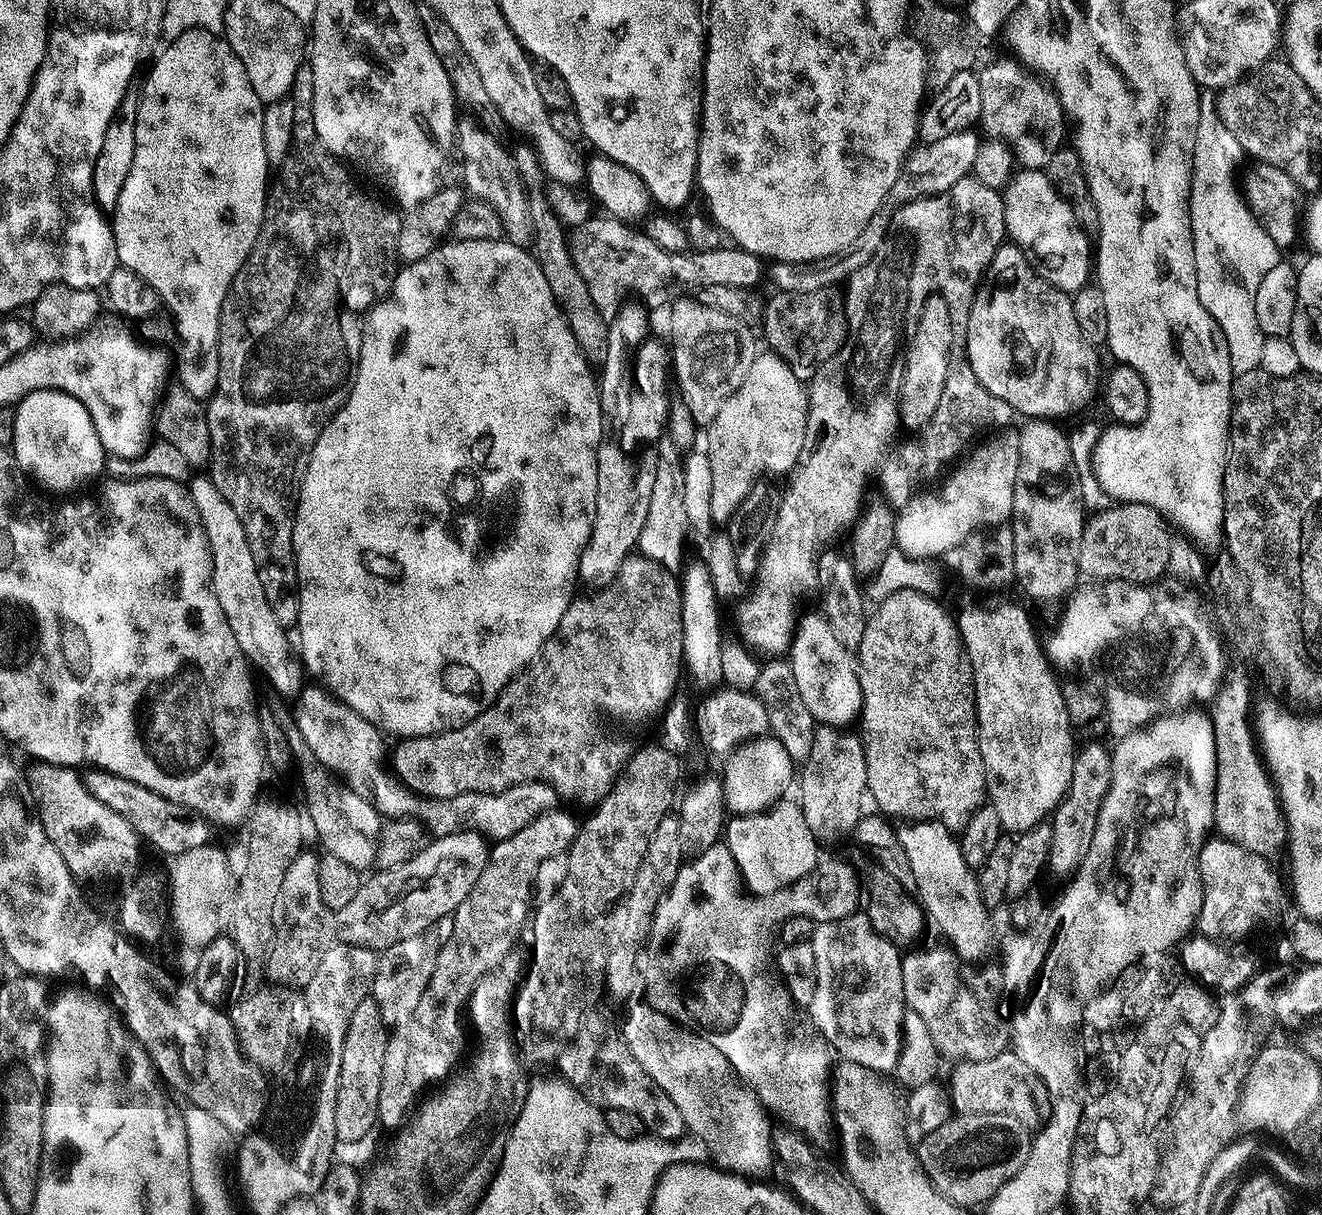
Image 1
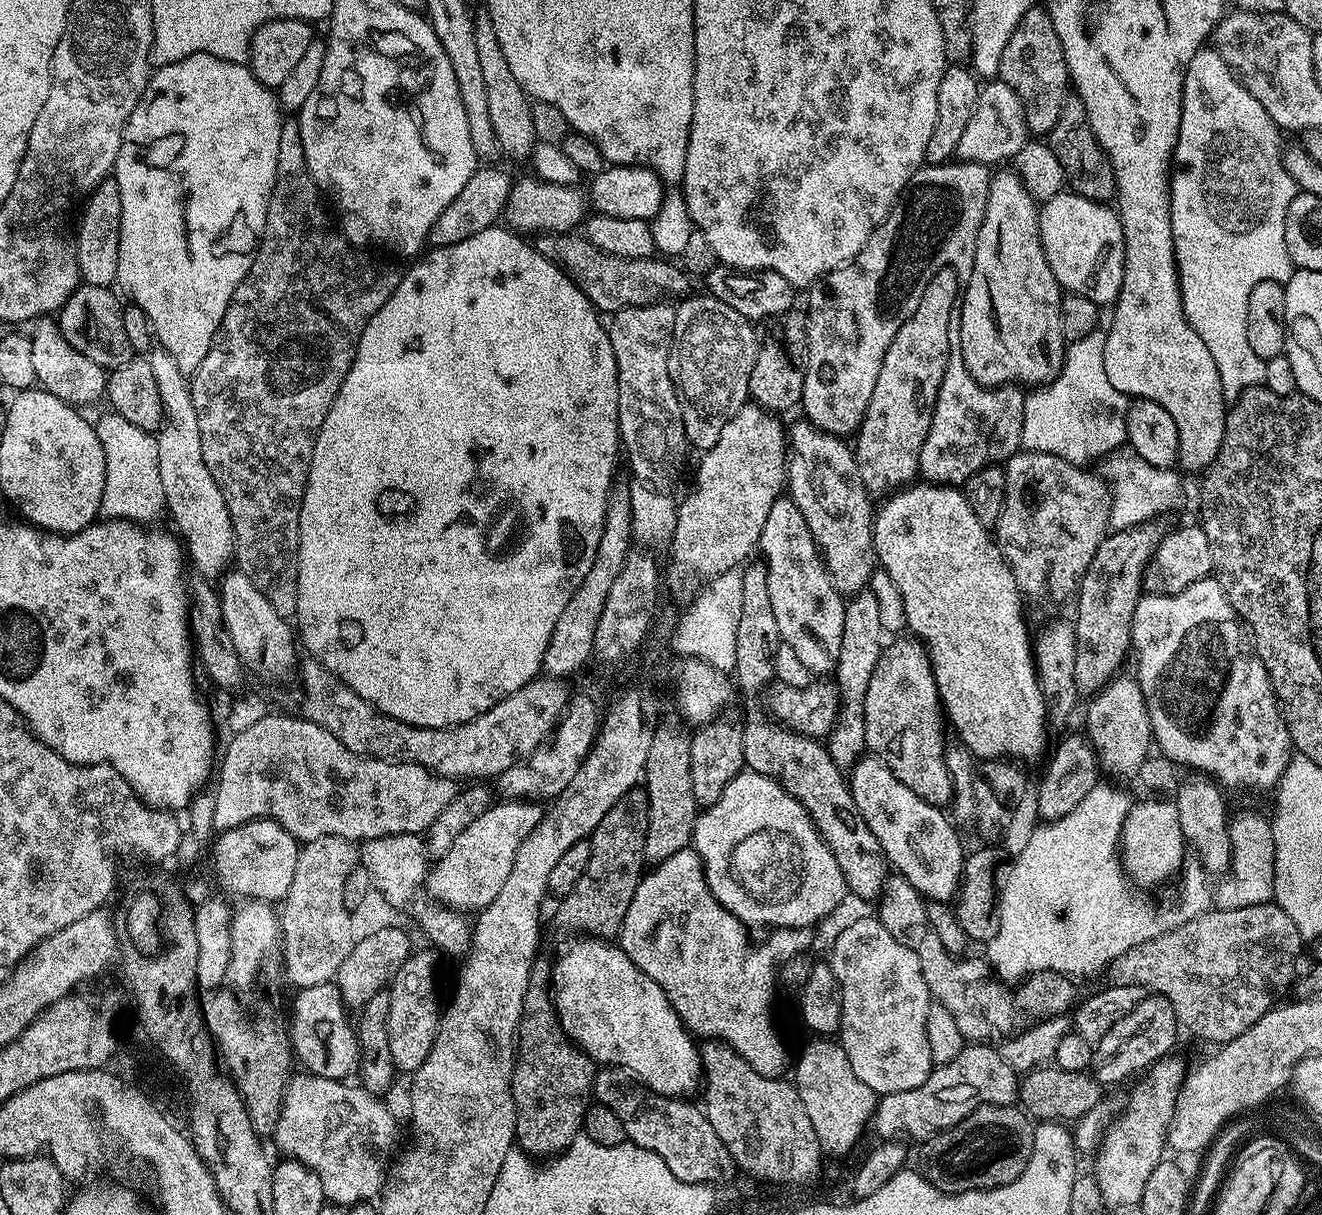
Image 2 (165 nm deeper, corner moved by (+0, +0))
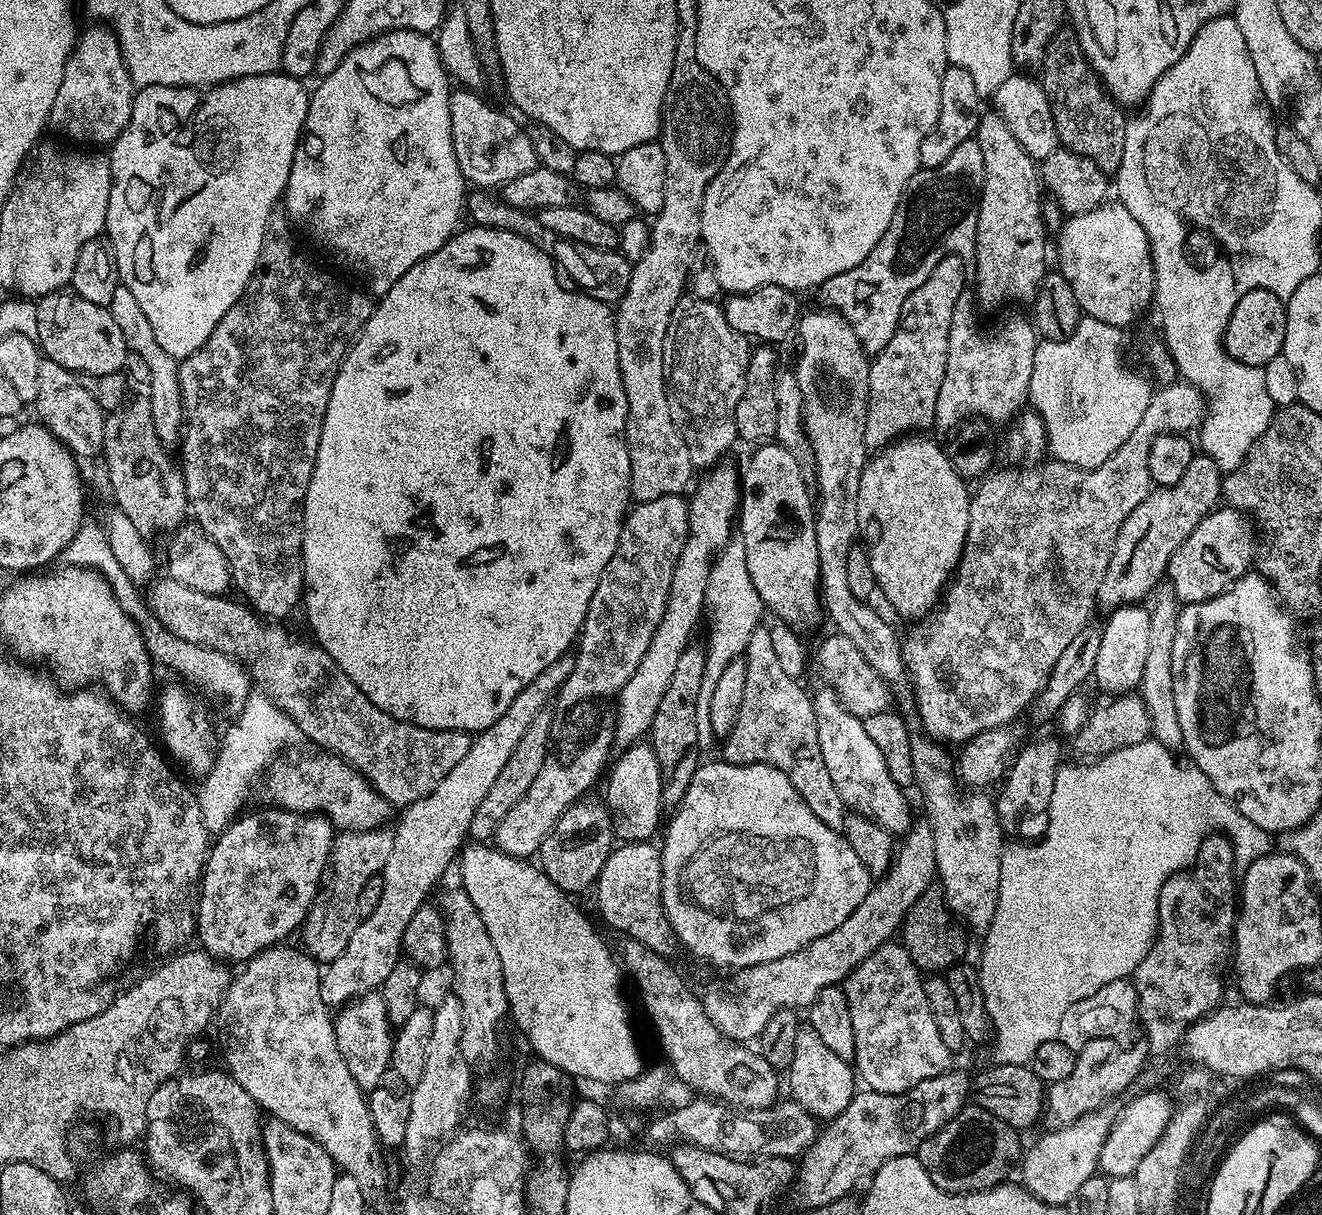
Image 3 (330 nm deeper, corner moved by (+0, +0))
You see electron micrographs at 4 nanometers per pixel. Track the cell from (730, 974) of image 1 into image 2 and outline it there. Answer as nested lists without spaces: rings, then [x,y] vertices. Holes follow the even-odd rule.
[[[689,846],[678,850],[678,854],[670,854],[670,858],[666,858],[666,862],[649,867],[644,875],[641,876],[638,890],[634,890],[634,898],[630,902],[630,910],[626,910],[626,918],[620,927],[618,943],[620,949],[630,958],[630,962],[634,962],[634,966],[638,966],[638,970],[642,970],[642,974],[654,978],[654,982],[658,982],[658,986],[662,986],[662,990],[668,995],[668,1000],[672,1003],[672,1009],[679,1014],[680,1019],[684,1021],[689,1032],[697,1037],[708,1036],[704,1038],[712,1042],[728,1044],[739,1056],[746,1058],[746,1062],[750,1062],[750,1066],[754,1070],[758,1070],[758,1074],[780,1078],[785,1075],[784,1067],[787,1064],[789,1067],[790,1056],[788,1060],[788,1052],[784,1049],[784,1044],[780,1041],[779,1034],[776,1033],[776,1024],[772,1021],[772,1003],[776,1000],[776,988],[778,992],[780,967],[790,958],[809,951],[808,947],[812,944],[812,934],[814,934],[812,928],[778,928],[769,931],[765,935],[768,937],[761,944],[756,944],[752,948],[751,942],[748,941],[749,929],[737,916],[730,914],[730,910],[726,910],[716,901],[704,877],[704,864],[700,860],[700,855],[696,853],[695,848]]]

